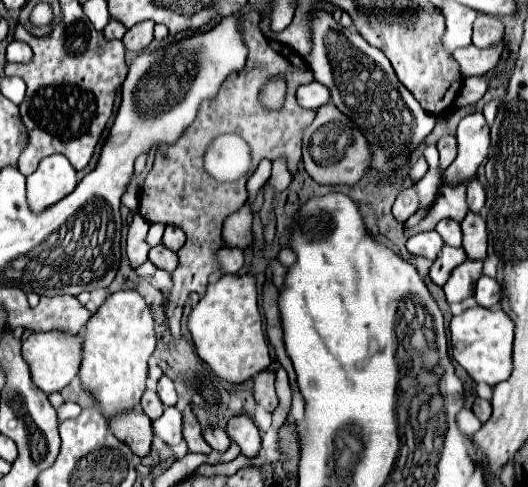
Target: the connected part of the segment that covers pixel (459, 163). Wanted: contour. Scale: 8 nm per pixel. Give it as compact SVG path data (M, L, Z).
M473 112L459 122L457 128L459 154L453 164L443 172L447 184L459 184L471 178L489 152L489 126L481 112Z

